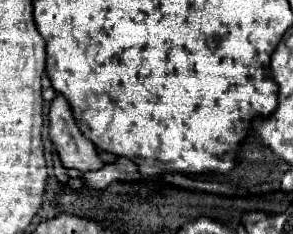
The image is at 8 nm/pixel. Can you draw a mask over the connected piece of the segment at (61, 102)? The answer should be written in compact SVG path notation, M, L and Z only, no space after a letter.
M57 94L55 100L51 102L49 138L65 168L89 172L89 170L99 170L105 166L97 148L77 128L71 116L71 108L61 94Z

